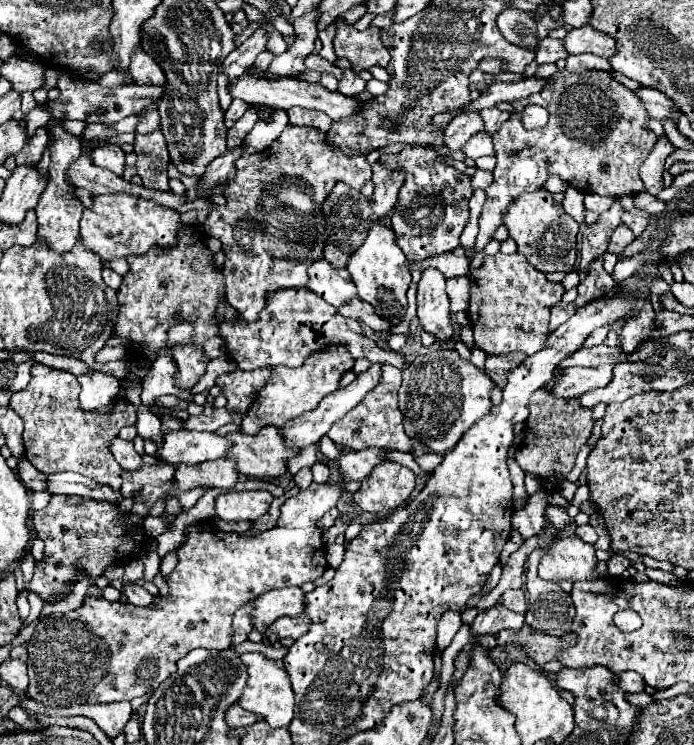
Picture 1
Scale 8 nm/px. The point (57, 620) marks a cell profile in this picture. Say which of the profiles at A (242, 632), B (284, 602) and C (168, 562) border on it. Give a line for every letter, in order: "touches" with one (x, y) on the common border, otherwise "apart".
A: touches (233, 617)
B: touches (277, 588)
C: touches (176, 565)

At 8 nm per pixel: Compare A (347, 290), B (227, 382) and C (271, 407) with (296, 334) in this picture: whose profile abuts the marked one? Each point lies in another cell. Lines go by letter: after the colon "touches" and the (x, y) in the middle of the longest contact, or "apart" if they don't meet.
A: touches (322, 298)
B: touches (256, 368)
C: touches (315, 354)

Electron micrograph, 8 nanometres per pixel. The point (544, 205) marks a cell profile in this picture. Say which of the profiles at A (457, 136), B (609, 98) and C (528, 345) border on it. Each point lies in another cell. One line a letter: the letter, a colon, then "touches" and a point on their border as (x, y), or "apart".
A: apart
B: touches (515, 199)
C: touches (530, 262)

